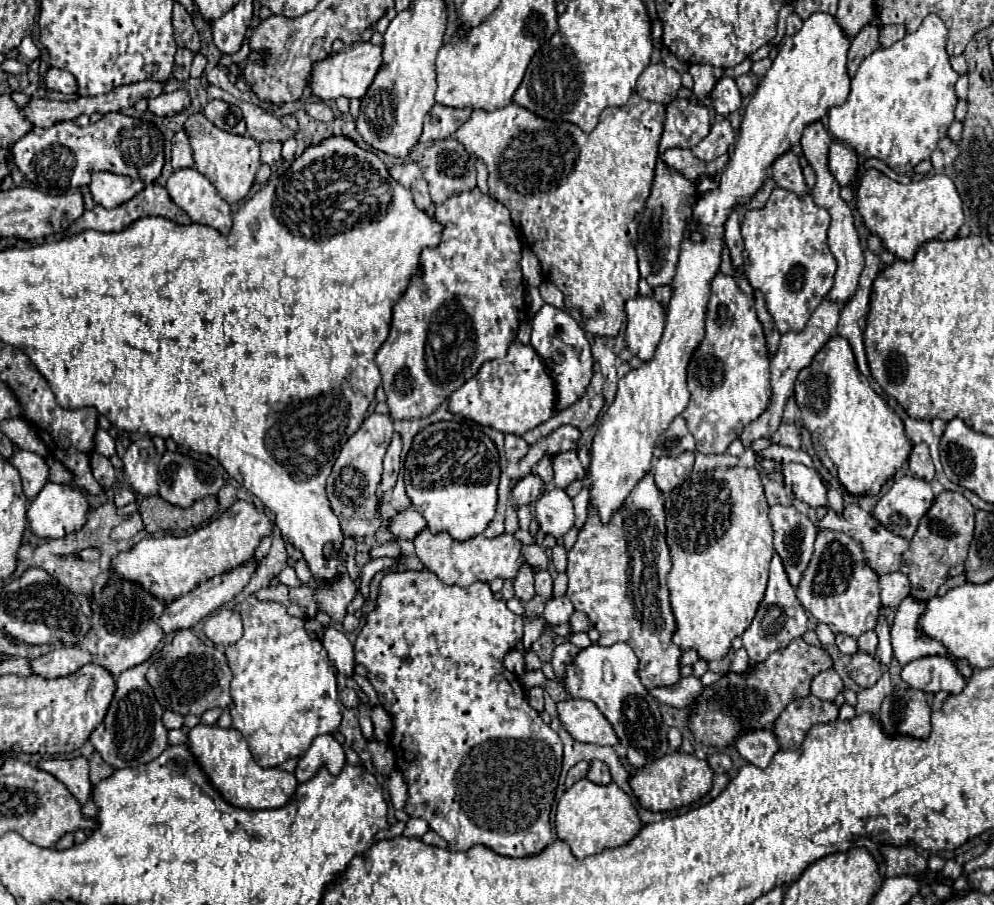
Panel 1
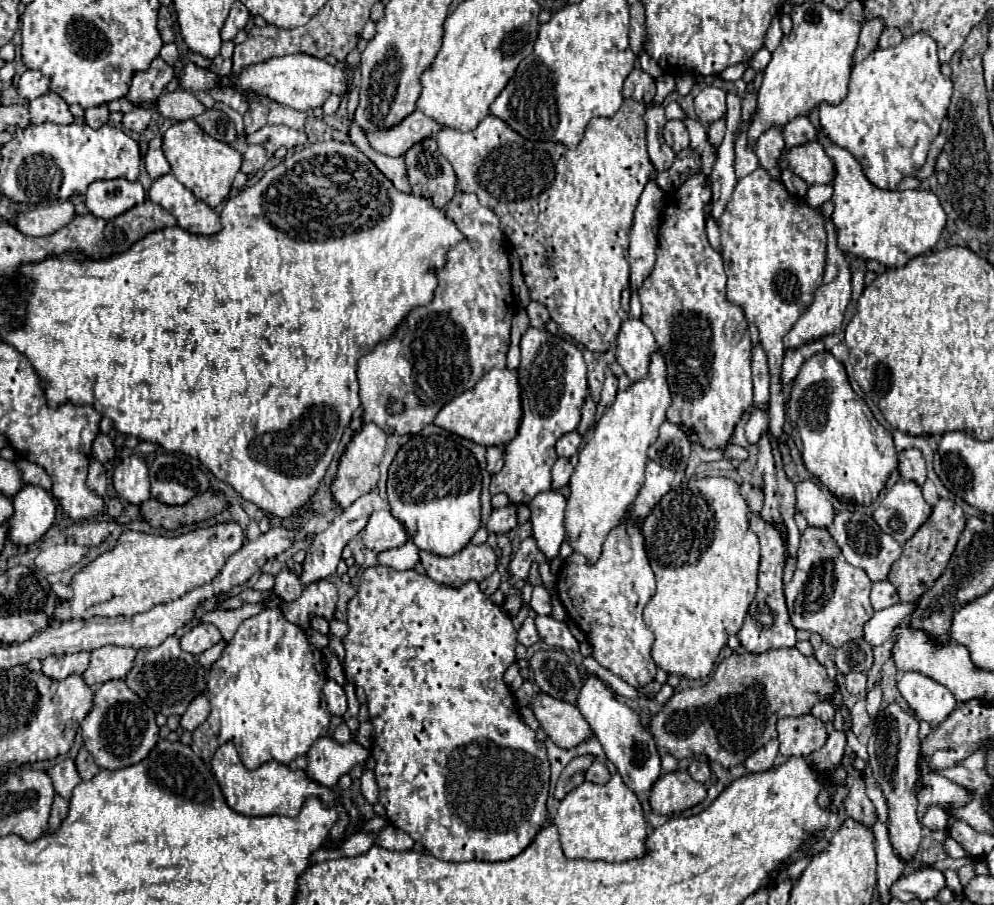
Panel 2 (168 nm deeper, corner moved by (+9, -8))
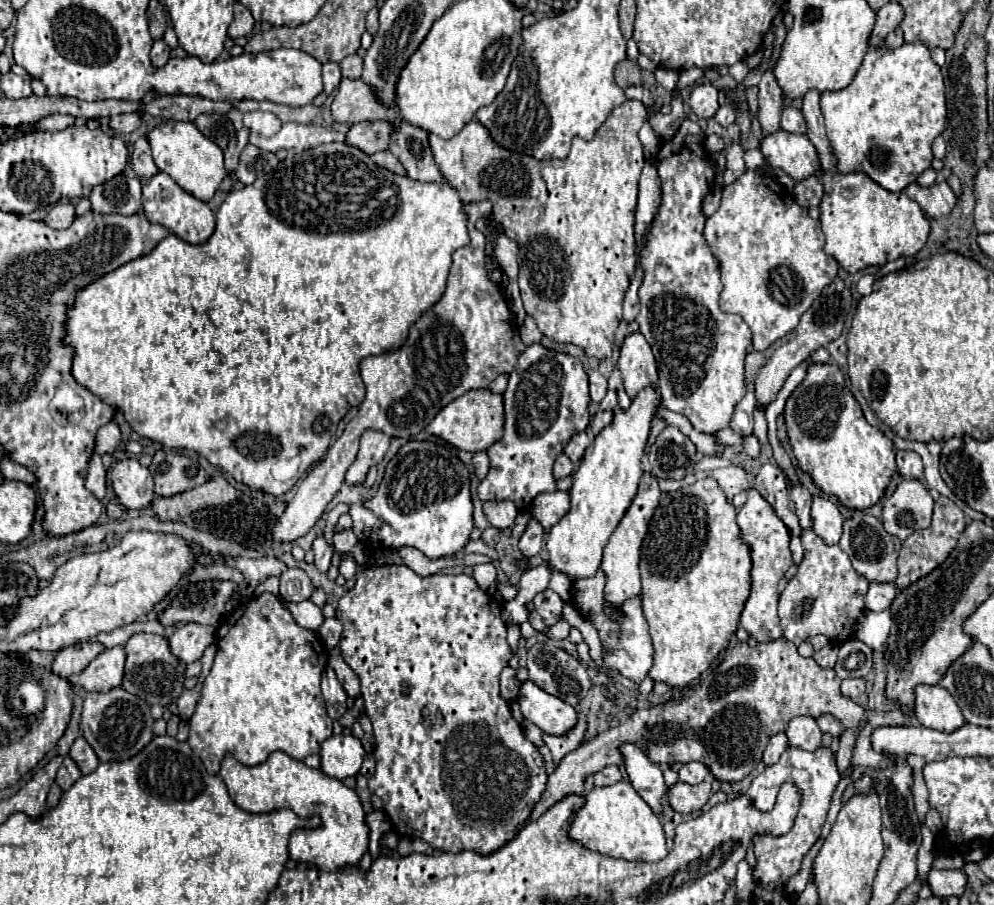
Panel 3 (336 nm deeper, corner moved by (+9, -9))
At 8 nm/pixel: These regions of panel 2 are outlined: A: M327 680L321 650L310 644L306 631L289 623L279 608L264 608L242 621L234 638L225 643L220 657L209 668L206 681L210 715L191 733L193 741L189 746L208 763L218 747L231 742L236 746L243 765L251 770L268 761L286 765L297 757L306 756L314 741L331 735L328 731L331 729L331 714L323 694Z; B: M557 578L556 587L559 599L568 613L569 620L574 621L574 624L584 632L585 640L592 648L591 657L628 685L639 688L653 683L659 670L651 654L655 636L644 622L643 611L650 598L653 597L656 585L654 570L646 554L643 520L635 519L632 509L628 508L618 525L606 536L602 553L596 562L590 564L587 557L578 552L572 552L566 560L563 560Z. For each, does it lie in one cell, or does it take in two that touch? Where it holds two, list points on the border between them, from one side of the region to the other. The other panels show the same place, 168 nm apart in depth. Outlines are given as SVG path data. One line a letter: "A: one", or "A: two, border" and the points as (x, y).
A: one
B: one

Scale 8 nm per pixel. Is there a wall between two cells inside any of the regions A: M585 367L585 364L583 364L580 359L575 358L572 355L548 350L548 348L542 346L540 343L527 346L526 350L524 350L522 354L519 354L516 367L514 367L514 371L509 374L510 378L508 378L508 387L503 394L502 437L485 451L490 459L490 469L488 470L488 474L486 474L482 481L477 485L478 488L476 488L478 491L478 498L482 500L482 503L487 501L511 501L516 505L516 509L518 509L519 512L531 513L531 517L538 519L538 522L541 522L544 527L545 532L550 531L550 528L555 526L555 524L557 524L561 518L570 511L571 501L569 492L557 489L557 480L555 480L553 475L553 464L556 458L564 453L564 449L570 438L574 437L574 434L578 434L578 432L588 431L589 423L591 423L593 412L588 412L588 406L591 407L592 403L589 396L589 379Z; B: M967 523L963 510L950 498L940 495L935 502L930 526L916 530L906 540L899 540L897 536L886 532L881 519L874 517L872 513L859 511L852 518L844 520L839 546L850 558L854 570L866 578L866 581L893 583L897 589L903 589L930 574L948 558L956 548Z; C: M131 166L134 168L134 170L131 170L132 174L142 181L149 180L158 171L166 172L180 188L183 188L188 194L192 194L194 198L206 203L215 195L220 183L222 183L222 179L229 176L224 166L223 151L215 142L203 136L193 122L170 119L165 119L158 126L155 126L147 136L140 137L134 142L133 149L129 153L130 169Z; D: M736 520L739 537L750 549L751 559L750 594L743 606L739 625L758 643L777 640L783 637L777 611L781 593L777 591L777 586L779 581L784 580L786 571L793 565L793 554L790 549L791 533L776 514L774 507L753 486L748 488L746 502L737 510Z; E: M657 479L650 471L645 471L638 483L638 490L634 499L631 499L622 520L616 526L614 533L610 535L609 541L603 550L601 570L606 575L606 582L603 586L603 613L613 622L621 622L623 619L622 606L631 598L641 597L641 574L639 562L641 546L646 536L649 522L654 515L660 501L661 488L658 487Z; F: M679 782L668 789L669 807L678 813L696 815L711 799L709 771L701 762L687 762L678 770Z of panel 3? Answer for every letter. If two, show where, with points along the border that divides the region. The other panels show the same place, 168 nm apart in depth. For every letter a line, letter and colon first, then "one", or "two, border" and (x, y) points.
A: two, border (556, 489), (540, 493), (530, 506), (531, 512)
B: two, border (903, 541), (897, 554), (897, 575), (894, 583)
C: two, border (145, 136), (149, 144), (153, 164), (158, 170)
D: one
E: one
F: two, border (708, 778), (692, 784), (683, 781), (679, 782)

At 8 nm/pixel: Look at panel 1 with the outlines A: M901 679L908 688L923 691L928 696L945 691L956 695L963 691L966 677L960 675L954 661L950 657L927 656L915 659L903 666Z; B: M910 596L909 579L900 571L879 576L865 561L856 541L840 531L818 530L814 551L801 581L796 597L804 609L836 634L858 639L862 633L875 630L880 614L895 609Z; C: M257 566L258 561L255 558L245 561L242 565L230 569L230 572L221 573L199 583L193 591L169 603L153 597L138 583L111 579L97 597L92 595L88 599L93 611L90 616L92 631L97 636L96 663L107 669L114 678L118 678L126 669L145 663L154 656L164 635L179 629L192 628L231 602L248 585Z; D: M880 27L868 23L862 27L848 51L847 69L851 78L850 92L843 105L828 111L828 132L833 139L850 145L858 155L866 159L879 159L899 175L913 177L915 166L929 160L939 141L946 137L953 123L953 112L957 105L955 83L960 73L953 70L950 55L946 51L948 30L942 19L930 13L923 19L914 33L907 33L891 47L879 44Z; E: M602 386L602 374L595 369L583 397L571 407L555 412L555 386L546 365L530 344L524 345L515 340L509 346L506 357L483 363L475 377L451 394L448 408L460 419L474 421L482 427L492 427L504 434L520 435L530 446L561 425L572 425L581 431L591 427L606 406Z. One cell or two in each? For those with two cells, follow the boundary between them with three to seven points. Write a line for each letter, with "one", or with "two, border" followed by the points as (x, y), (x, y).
A: one
B: two, border (880, 576), (878, 578), (879, 597), (885, 609)
C: two, border (166, 603), (157, 620), (158, 626), (165, 634)
D: two, border (879, 45), (858, 65), (851, 78)
E: two, border (556, 413), (538, 424), (521, 435)

